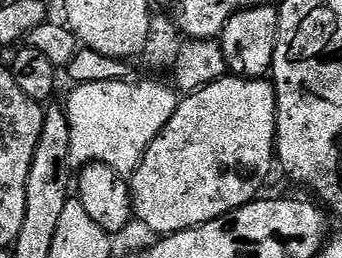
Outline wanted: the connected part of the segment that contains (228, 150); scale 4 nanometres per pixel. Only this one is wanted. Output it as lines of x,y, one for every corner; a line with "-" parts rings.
224,76
222,78
218,78
213,84
209,84
205,88
201,88
200,90
195,91
194,94
188,94
186,97
180,101
179,107
177,108
177,112
173,112
173,120
169,120
169,124
165,124
165,128
162,132
157,136
157,140
153,140
153,144
149,144
149,148
145,152
145,156
139,162
138,168
135,169
134,174
130,175
129,185
131,187
131,209
133,211
134,217
136,219
139,218
144,222
145,225
148,226
149,229
155,233
155,236
166,236
169,234
176,234
177,232
181,232
182,230
188,230
189,228
193,228
194,226
200,226
201,224
205,224
209,220
217,220
221,216
225,216
229,212
233,212
237,208
241,208
244,206
246,202
256,201
259,189
263,186
263,181
267,178
267,173
271,170
271,162
273,166
273,159
275,158
275,88
274,85
267,78
236,78
234,76

